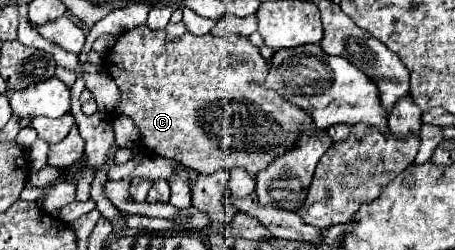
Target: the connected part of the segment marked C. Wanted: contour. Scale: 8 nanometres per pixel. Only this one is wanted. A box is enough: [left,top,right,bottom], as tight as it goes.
[105,24,315,174]

